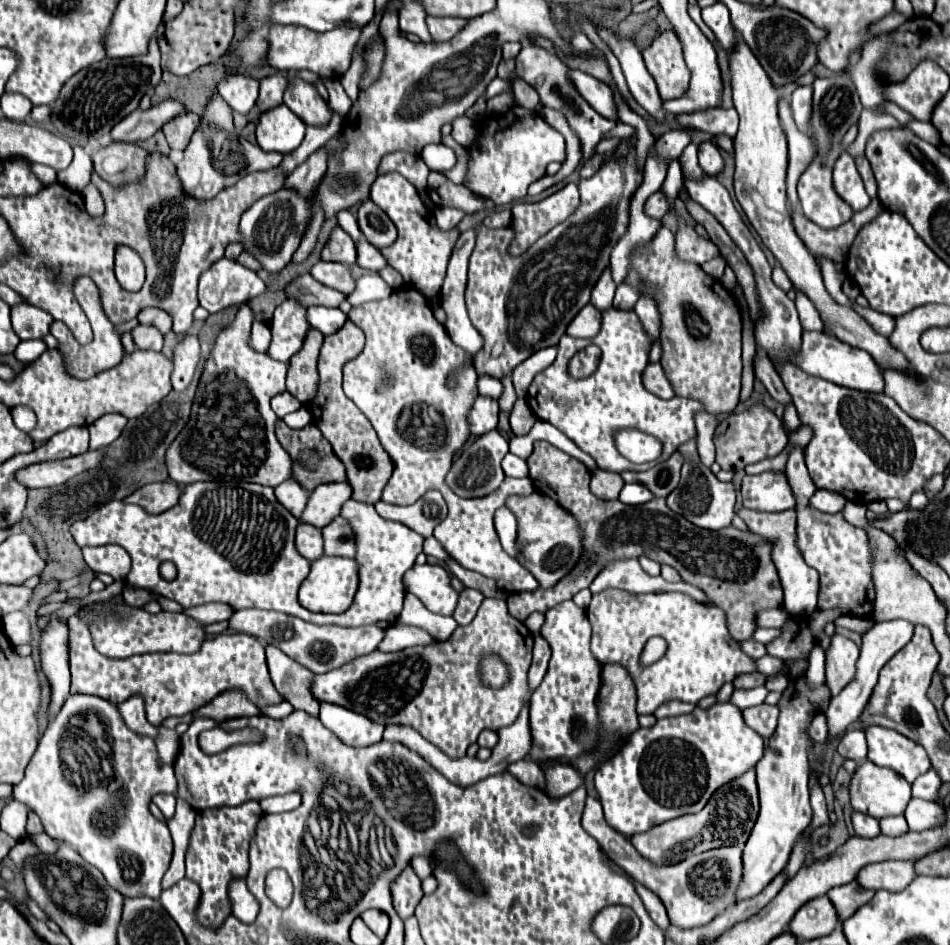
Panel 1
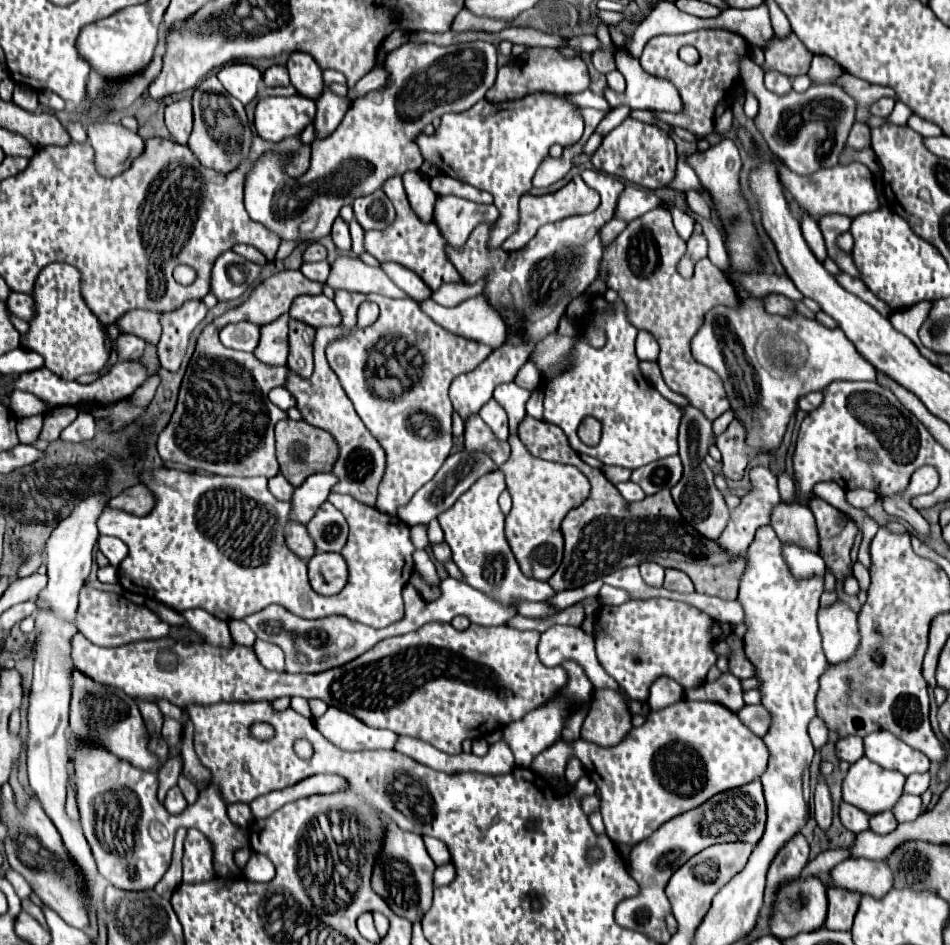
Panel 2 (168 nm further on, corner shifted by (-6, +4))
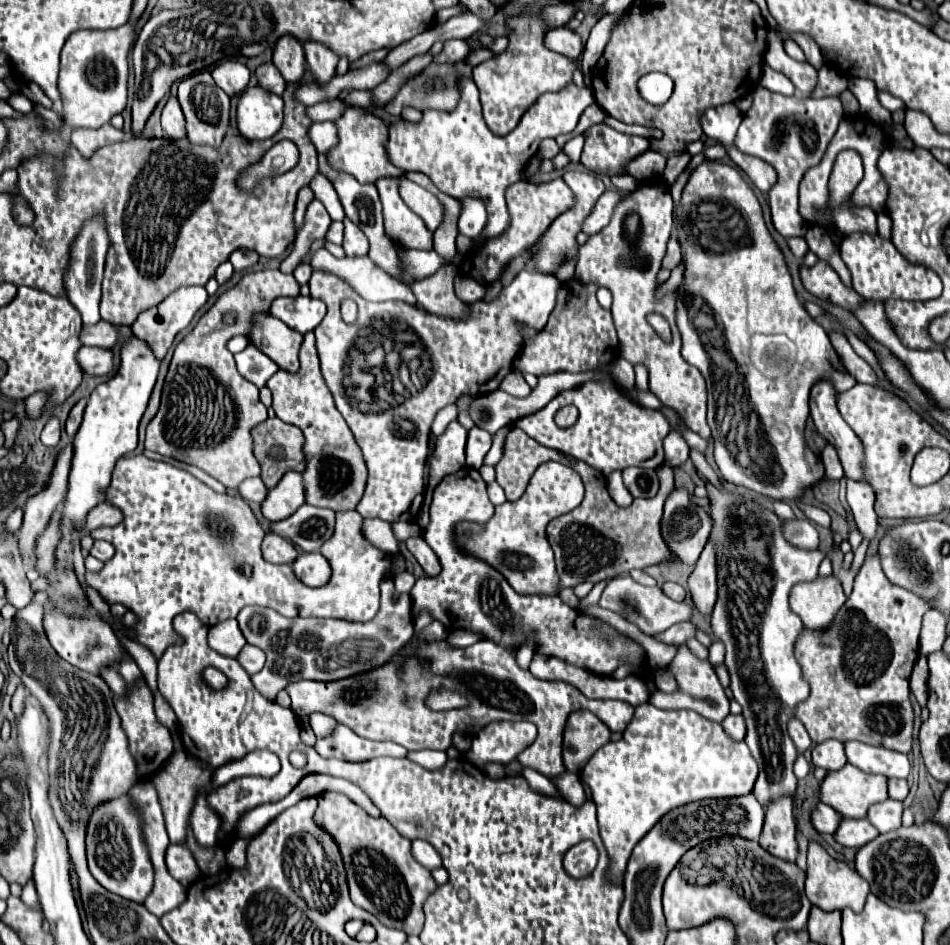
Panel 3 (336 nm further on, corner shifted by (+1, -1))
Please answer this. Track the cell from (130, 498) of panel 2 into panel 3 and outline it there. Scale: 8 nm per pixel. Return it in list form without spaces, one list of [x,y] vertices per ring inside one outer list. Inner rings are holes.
[[[101,503],[89,517],[85,517],[85,531],[91,533],[97,527],[113,527],[117,523],[121,523],[121,511],[109,503]]]

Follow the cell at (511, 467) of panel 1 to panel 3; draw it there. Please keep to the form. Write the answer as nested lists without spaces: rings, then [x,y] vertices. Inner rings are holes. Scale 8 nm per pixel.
[[[473,427],[467,435],[467,465],[473,469],[479,469],[483,465],[483,457],[491,449],[493,435],[485,429]]]

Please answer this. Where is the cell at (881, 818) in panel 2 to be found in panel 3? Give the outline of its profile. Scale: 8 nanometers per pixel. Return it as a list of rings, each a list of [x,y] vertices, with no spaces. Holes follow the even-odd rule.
[[[841,819],[837,833],[833,833],[835,841],[843,847],[863,847],[865,843],[877,837],[877,829],[867,819]]]

